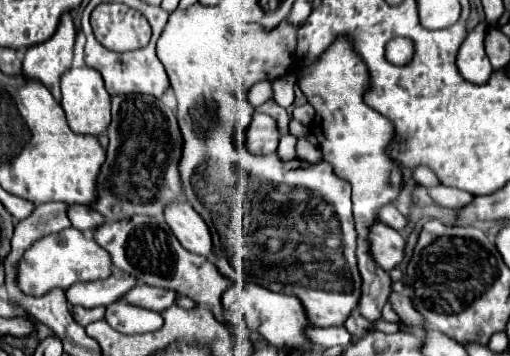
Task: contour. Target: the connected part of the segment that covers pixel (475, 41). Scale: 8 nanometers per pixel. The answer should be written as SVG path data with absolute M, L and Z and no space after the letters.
M479 22L463 40L459 52L457 52L457 68L461 76L473 84L485 84L489 76L493 74L493 68L489 64L489 58L485 54L485 32L487 22Z

